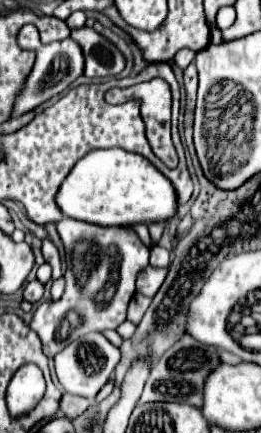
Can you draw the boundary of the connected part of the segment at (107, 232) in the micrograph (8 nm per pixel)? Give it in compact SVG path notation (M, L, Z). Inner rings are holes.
M63 219L57 223L57 231L63 239L67 255L71 255L71 263L67 257L67 271L63 275L67 281L67 287L59 301L41 303L41 307L37 307L33 313L33 321L29 323L31 329L35 329L35 333L39 335L41 343L43 343L43 353L47 357L53 357L55 353L59 353L65 347L65 343L69 343L69 339L63 343L55 341L59 325L67 317L69 311L79 313L83 319L81 333L77 331L77 333L71 333L69 337L79 337L89 331L117 329L125 321L127 305L129 305L131 297L135 295L135 277L143 267L149 265L149 247L145 247L143 241L133 231L127 231L123 227L99 227L93 223ZM109 283L115 287L115 295L109 303L99 307L95 297L101 291L105 291L109 287Z

